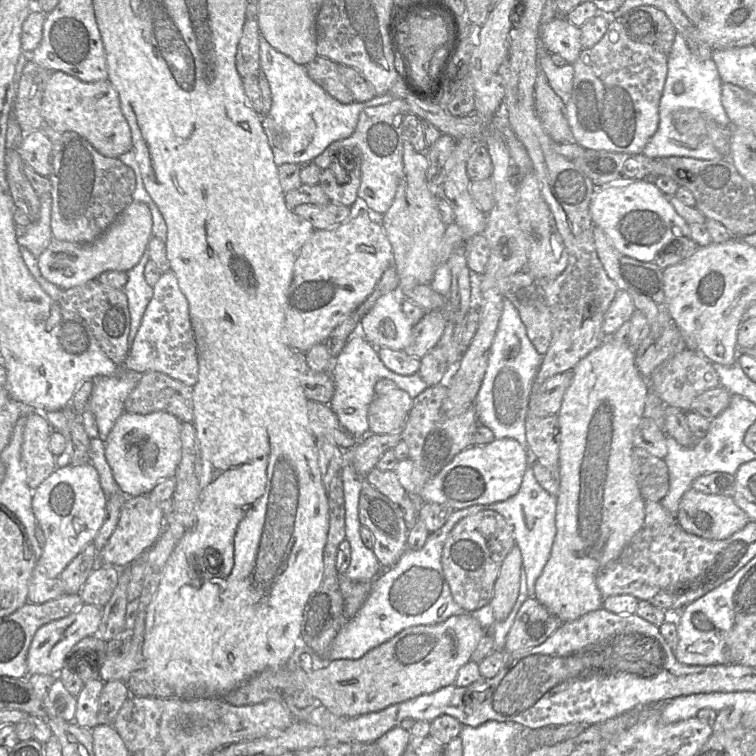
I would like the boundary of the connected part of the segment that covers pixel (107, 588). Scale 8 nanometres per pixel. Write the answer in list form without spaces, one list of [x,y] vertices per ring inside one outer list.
[[[96,565],[80,590],[83,603],[104,607],[110,600],[119,577],[120,569],[112,565]]]

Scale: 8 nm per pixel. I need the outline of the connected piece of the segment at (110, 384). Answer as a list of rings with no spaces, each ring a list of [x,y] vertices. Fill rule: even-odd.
[[[123,368],[113,376],[93,378],[94,384],[87,401],[89,410],[96,421],[98,438],[105,442],[115,421],[125,412],[124,402],[142,374]]]

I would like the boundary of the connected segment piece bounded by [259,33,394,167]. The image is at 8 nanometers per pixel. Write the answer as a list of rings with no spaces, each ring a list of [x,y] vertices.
[[[261,33],[259,41],[260,67],[265,73],[272,95],[271,109],[262,117],[262,126],[278,167],[284,163],[301,165],[313,161],[331,143],[353,134],[363,109],[394,100],[392,94],[386,93],[366,102],[342,104],[309,77],[306,66],[297,64],[274,49]]]

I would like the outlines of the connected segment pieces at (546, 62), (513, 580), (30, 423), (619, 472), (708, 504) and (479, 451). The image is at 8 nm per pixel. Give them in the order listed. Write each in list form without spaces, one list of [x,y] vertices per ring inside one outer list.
[[[540,45],[539,67],[545,73],[547,81],[553,91],[566,104],[571,96],[574,69],[573,65],[566,63],[562,67],[557,67],[550,58],[548,53]]]
[[[514,545],[502,563],[490,602],[496,621],[505,620],[515,605],[519,595],[521,569],[521,551]]]
[[[35,411],[27,415],[21,447],[21,460],[31,490],[36,490],[57,468],[57,456],[49,448],[53,429],[41,413],[42,411]]]
[[[607,338],[602,345],[580,360],[573,368],[572,373],[573,376],[571,384],[565,392],[561,408],[557,413],[560,428],[560,487],[556,497],[556,536],[552,545],[549,560],[536,581],[535,594],[533,596],[533,598],[538,600],[562,622],[576,620],[581,616],[603,606],[604,598],[601,595],[596,583],[597,575],[602,568],[619,557],[632,538],[644,526],[645,518],[645,501],[641,496],[636,476],[634,474],[632,449],[634,447],[634,432],[642,416],[644,416],[646,398],[648,395],[648,379],[639,372],[635,365],[635,349],[632,349],[628,343],[620,343],[612,338]]]
[[[694,488],[681,498],[676,522],[688,533],[709,540],[724,540],[748,524],[751,518],[734,501],[733,497],[705,494]]]
[[[512,438],[494,439],[488,444],[472,445],[457,454],[429,480],[420,491],[419,497],[423,503],[445,504],[454,510],[504,501],[518,492],[527,467],[527,451]]]

